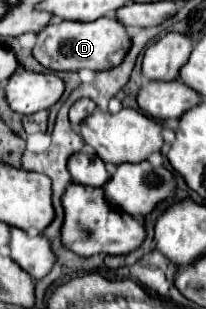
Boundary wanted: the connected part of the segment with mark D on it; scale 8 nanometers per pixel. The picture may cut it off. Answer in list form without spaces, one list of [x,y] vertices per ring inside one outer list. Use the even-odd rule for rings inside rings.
[[[102,17],[90,23],[84,21],[54,21],[44,31],[38,33],[38,43],[34,47],[34,57],[50,71],[106,71],[118,67],[122,57],[130,49],[130,35],[116,17]]]

